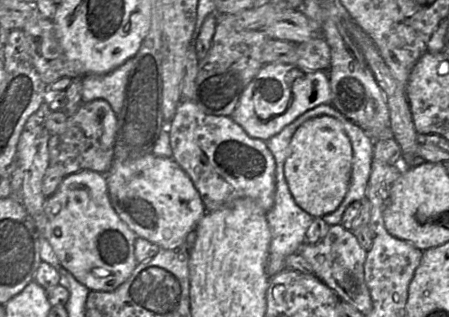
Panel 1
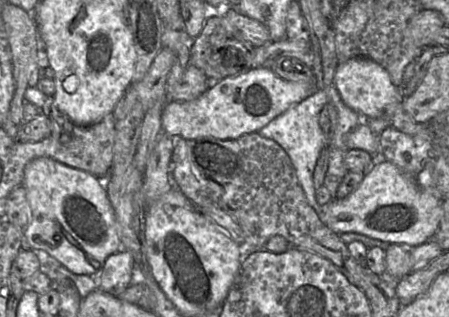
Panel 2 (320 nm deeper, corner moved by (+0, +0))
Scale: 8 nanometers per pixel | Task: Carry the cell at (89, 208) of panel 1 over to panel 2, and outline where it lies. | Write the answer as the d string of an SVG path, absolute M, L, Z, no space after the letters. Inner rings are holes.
M39 157L26 165L22 185L30 206L30 222L23 232L25 248L47 252L73 274L92 276L100 273L106 259L122 247L115 213L103 182L91 173L52 158Z

